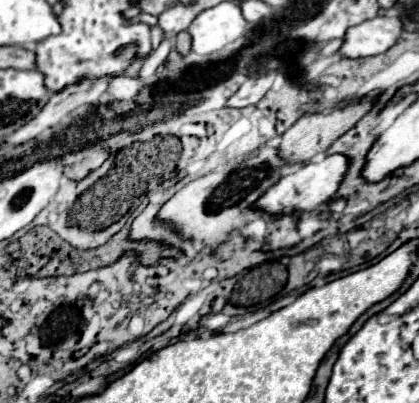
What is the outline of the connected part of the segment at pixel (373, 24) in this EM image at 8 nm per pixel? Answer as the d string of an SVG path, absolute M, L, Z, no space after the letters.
M377 16L369 22L349 28L345 34L343 48L339 52L345 58L365 58L383 54L399 40L401 32L403 28L399 28L399 18Z

